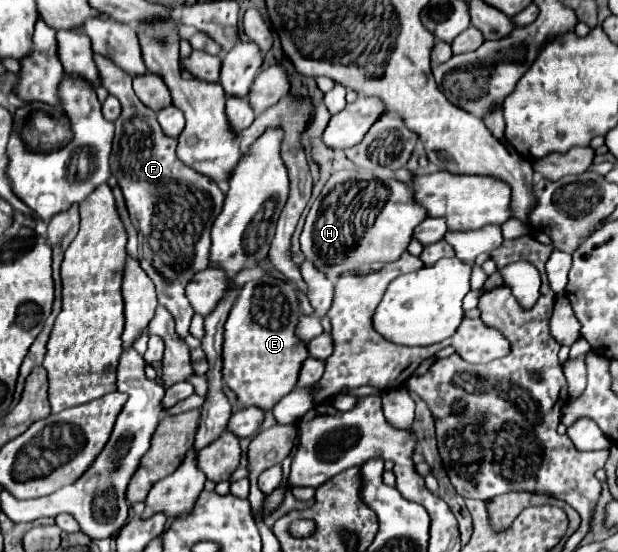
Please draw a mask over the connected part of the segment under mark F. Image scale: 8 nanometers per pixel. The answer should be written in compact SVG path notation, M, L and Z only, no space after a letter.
M98 54L96 64L102 86L122 104L122 114L116 120L110 170L124 194L130 220L138 228L140 264L156 286L158 304L174 316L176 332L184 340L194 314L184 296L184 286L194 272L210 264L210 228L222 212L224 194L214 180L194 172L176 156L176 138L168 138L156 122L156 112L138 100L132 90L132 76Z

